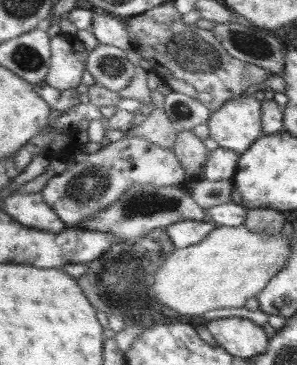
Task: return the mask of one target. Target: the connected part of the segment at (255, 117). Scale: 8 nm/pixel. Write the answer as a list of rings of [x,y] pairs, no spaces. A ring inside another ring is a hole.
[[[239,96],[210,112],[209,138],[241,155],[262,137],[261,123],[261,102],[253,96]]]

